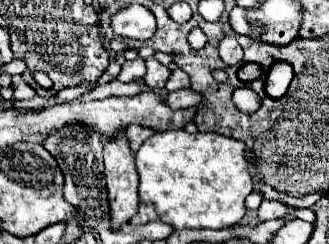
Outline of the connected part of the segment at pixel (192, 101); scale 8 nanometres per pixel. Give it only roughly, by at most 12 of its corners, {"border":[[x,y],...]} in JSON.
{"border":[[192,89],[172,91],[166,95],[170,109],[198,107],[200,93]]}

